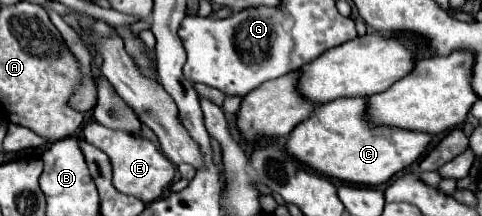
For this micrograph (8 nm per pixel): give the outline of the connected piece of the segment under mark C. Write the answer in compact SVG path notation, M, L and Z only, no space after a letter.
M336 98L326 106L322 104L308 120L292 130L286 150L312 170L342 182L358 186L380 186L388 182L426 152L432 136L394 126L372 126L366 120L366 104L368 98Z

